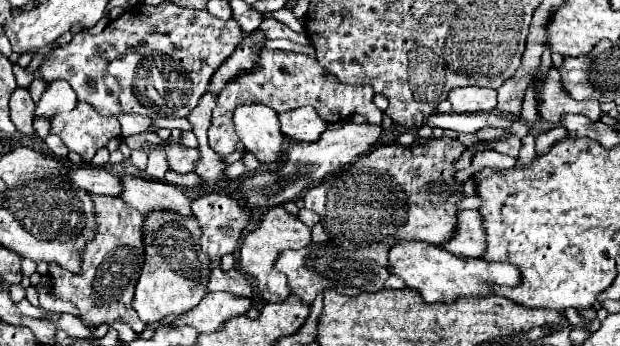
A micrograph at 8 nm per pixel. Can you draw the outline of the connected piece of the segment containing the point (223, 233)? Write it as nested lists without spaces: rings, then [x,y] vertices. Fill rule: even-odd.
[[[209,193],[195,199],[191,209],[201,227],[201,249],[211,261],[219,261],[237,249],[249,215],[235,199]]]

